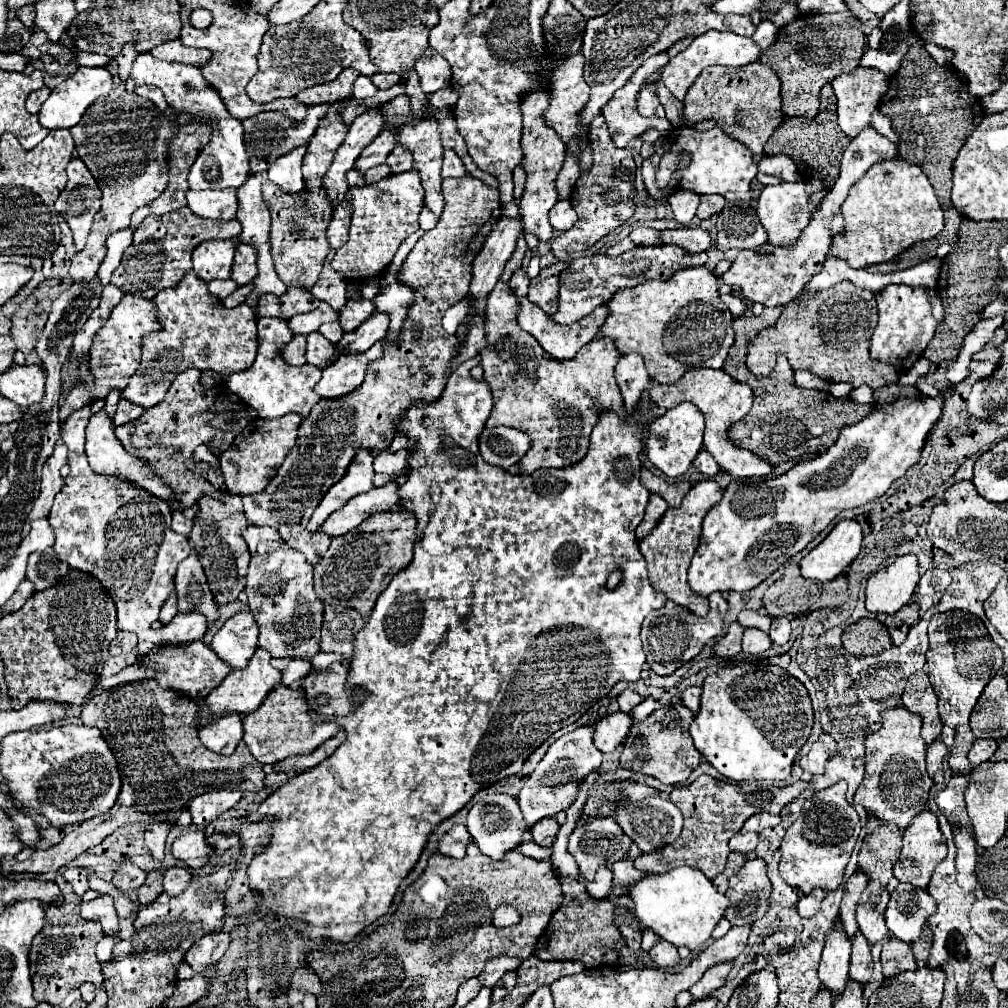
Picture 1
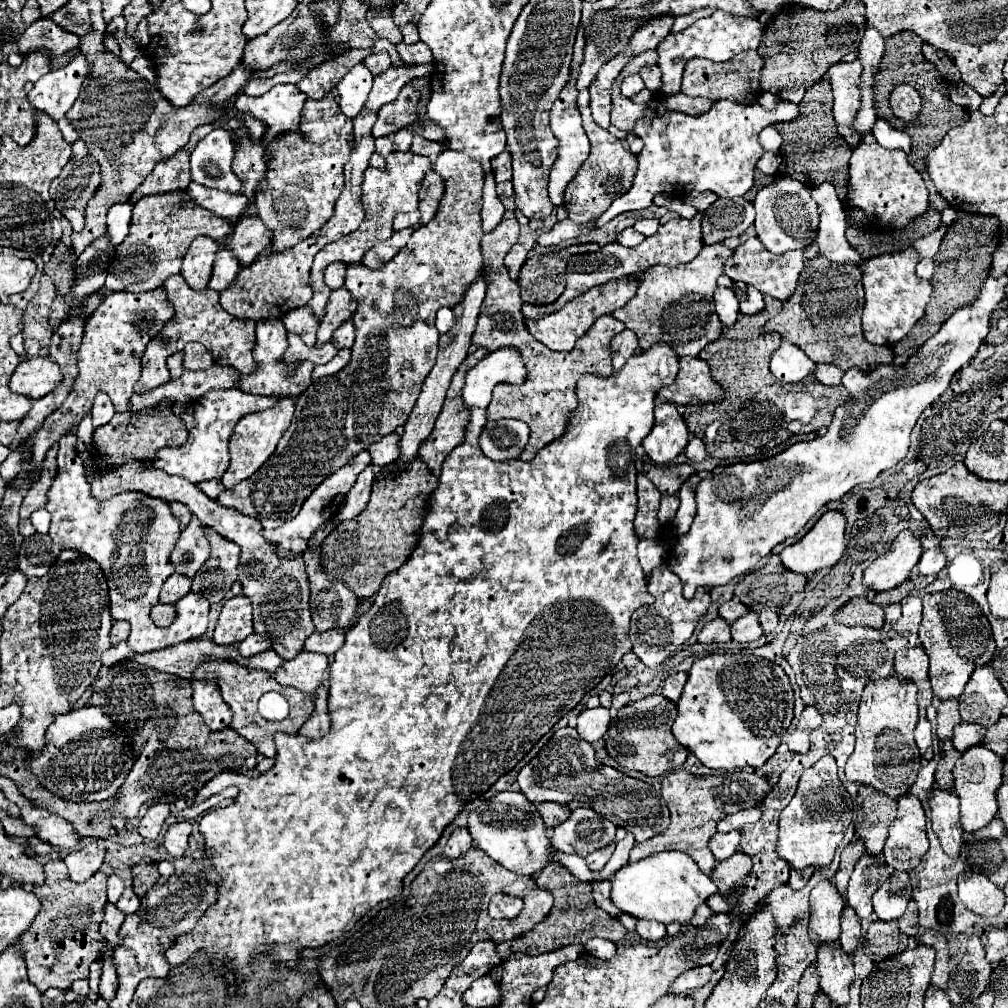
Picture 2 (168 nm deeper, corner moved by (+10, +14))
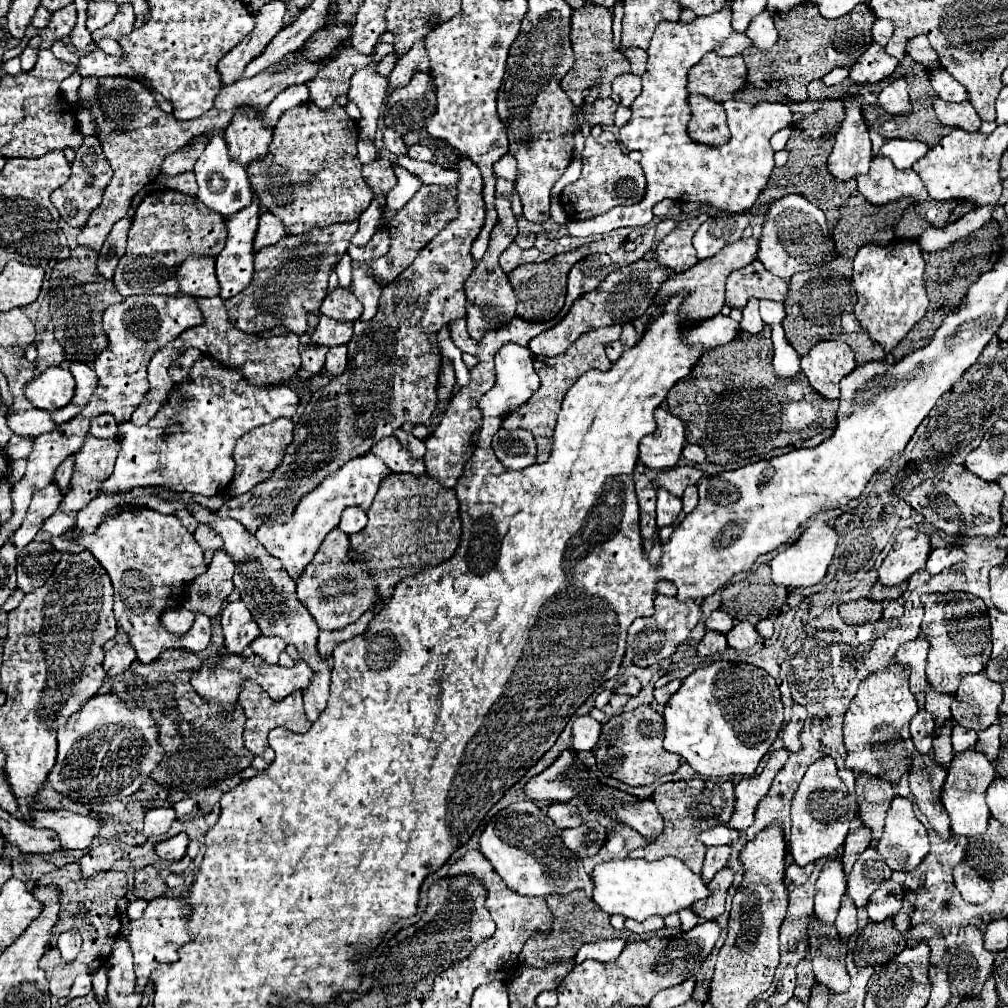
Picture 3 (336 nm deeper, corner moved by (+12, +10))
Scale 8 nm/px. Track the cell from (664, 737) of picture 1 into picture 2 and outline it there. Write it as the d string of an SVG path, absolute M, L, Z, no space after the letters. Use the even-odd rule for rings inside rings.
M646 696L630 702L628 706L614 710L608 732L604 734L608 754L624 768L644 772L646 776L662 776L684 764L690 752L674 740L672 720L676 718L676 704L664 696Z

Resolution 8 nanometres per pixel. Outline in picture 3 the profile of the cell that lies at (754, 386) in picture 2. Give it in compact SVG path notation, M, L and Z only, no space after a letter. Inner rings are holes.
M770 328L752 336L748 332L738 332L736 338L720 348L708 350L700 364L680 380L666 396L668 412L680 418L686 426L686 440L690 444L700 444L712 464L734 464L744 462L752 456L766 454L774 448L784 448L796 440L808 440L826 428L836 426L838 400L826 400L810 384L808 378L798 372L794 382L782 376L776 376L772 368L772 340Z

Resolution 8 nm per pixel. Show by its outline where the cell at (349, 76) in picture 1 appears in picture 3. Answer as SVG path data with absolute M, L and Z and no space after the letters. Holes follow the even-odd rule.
M379 43L374 54L364 56L356 52L352 46L340 48L336 56L328 60L328 64L308 82L310 100L322 110L332 106L338 96L346 96L350 88L350 78L356 70L364 68L368 62L379 62L386 54L394 53L394 45Z

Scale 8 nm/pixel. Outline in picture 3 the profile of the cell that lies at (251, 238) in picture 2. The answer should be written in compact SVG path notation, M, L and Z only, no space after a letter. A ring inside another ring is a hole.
M262 212L260 216L260 226L258 226L258 232L256 232L256 240L254 240L254 248L260 250L264 246L270 246L270 244L276 244L280 238L286 236L286 228L284 224L272 216L270 212Z

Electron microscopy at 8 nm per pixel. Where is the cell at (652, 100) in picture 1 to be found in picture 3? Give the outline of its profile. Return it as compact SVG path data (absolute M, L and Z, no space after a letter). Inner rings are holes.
M626 72L626 74L620 74L614 82L612 82L612 100L618 104L618 106L630 106L636 96L640 96L640 78Z

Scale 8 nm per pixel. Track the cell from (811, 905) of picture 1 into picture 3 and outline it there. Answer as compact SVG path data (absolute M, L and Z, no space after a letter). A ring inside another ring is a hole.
M792 862L792 864L786 866L786 878L788 878L790 882L794 882L794 884L804 884L804 882L810 878L812 870L814 870L814 864L798 866L798 864Z

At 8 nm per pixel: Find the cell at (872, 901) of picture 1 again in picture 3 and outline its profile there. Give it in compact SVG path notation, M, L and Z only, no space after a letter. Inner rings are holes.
M868 846L848 874L848 894L852 896L854 904L858 908L866 908L870 894L880 888L890 874L892 870L886 866L880 852L874 846Z

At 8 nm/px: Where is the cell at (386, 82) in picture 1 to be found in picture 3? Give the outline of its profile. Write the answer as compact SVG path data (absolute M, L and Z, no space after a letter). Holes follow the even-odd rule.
M386 54L386 56L378 62L378 74L388 76L388 74L392 72L392 68L396 66L396 60L398 60L398 56L396 56L396 54Z

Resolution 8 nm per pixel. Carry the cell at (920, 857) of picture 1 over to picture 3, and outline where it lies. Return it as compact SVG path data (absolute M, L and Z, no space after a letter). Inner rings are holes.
M894 796L888 814L886 814L886 826L884 826L884 834L882 838L876 842L876 850L884 856L886 864L892 870L902 870L902 872L910 872L914 870L924 856L928 854L928 830L922 826L922 822L916 818L912 802L902 798L902 796Z

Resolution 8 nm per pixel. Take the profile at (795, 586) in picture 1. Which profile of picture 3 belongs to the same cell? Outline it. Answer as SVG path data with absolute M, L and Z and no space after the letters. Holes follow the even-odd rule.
M760 564L754 574L748 578L730 584L722 590L722 610L728 612L734 620L748 620L756 624L778 610L788 598L784 586L776 586L770 580L770 568Z

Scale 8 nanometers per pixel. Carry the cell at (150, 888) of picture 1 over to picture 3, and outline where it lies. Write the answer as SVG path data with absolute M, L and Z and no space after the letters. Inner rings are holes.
M146 866L134 874L134 896L136 898L152 900L152 898L164 896L166 890L168 890L168 886L158 868Z

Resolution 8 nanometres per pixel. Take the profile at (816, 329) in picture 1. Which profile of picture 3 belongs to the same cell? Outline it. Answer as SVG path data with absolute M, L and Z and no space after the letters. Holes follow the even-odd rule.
M836 256L832 262L826 262L822 266L816 266L810 272L794 274L788 282L788 300L786 306L786 320L784 330L788 336L788 342L800 356L804 356L816 342L822 340L842 340L846 342L854 354L856 364L864 364L870 360L884 360L886 352L880 348L878 342L874 342L868 332L860 326L860 322L854 316L854 304L856 304L856 290L852 286L852 260L844 256Z

